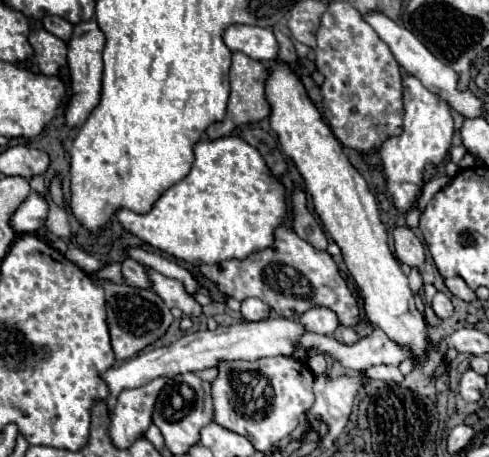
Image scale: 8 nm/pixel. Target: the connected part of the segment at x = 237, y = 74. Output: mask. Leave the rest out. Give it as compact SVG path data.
M233 52L231 70L229 70L231 96L229 96L229 104L227 104L227 116L225 116L223 122L211 124L207 128L209 138L227 136L241 124L257 122L257 120L269 116L269 106L267 106L267 100L265 100L265 78L267 78L267 66L263 62L257 62L257 60L253 60L253 58L249 58L247 54L241 54L241 52Z

